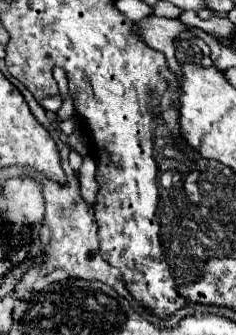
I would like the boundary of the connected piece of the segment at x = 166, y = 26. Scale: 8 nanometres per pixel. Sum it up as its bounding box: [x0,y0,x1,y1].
[137,16,189,74]

